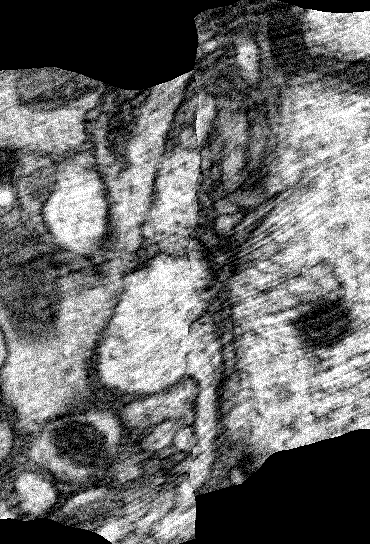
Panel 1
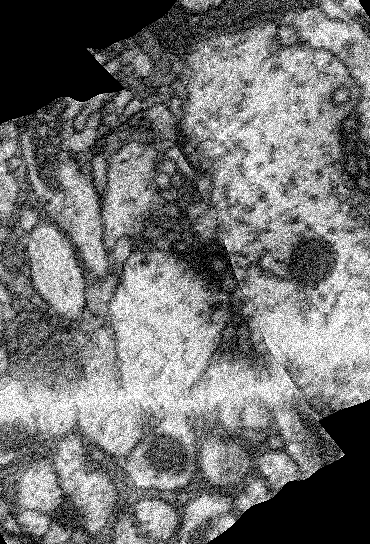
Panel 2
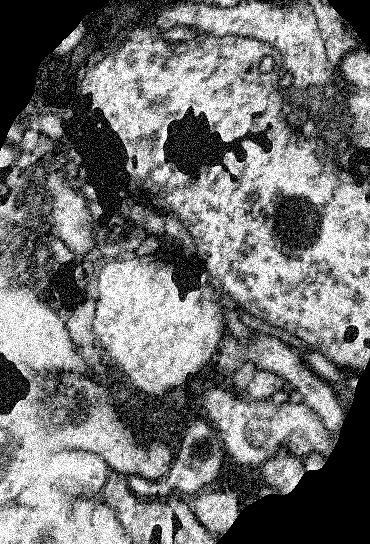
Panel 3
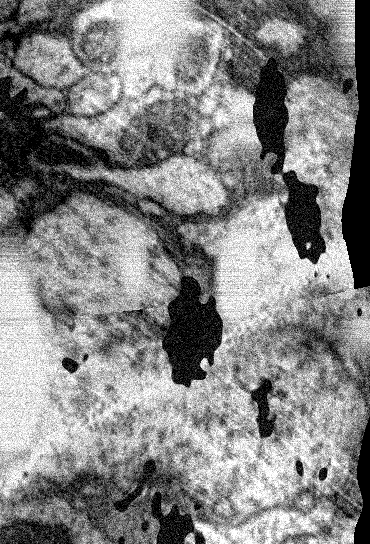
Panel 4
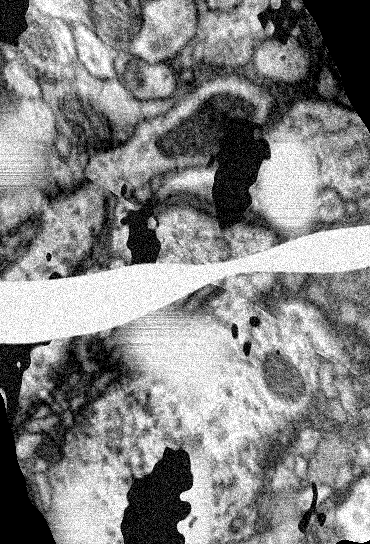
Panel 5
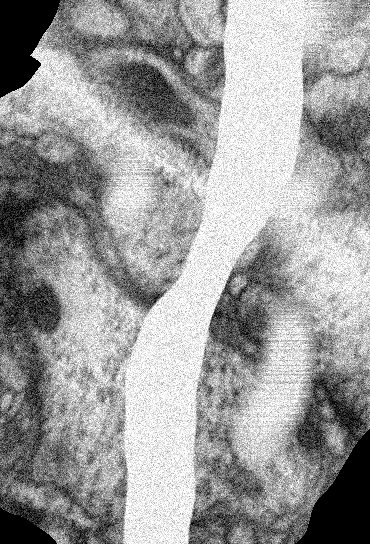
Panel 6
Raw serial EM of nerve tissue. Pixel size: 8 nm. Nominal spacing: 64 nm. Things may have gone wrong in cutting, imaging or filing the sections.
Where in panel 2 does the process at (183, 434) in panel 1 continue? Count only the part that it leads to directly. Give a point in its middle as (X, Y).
(256, 414)

